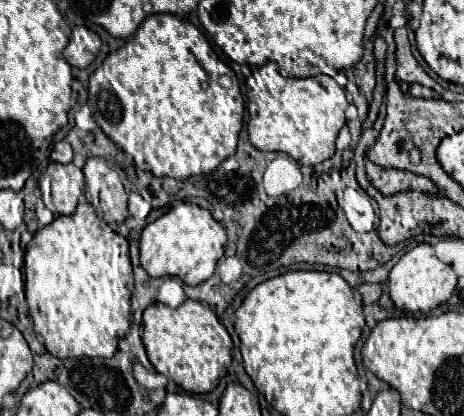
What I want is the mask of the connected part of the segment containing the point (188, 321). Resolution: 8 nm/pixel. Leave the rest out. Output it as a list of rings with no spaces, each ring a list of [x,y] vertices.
[[[187,299],[177,309],[171,309],[165,303],[151,303],[143,311],[143,337],[141,339],[147,349],[147,357],[149,357],[151,365],[157,369],[157,373],[167,377],[169,381],[175,381],[189,393],[213,391],[217,387],[219,379],[227,375],[227,367],[231,365],[231,345],[233,343],[231,343],[227,329],[219,323],[217,315],[207,305],[193,301],[193,299]]]

